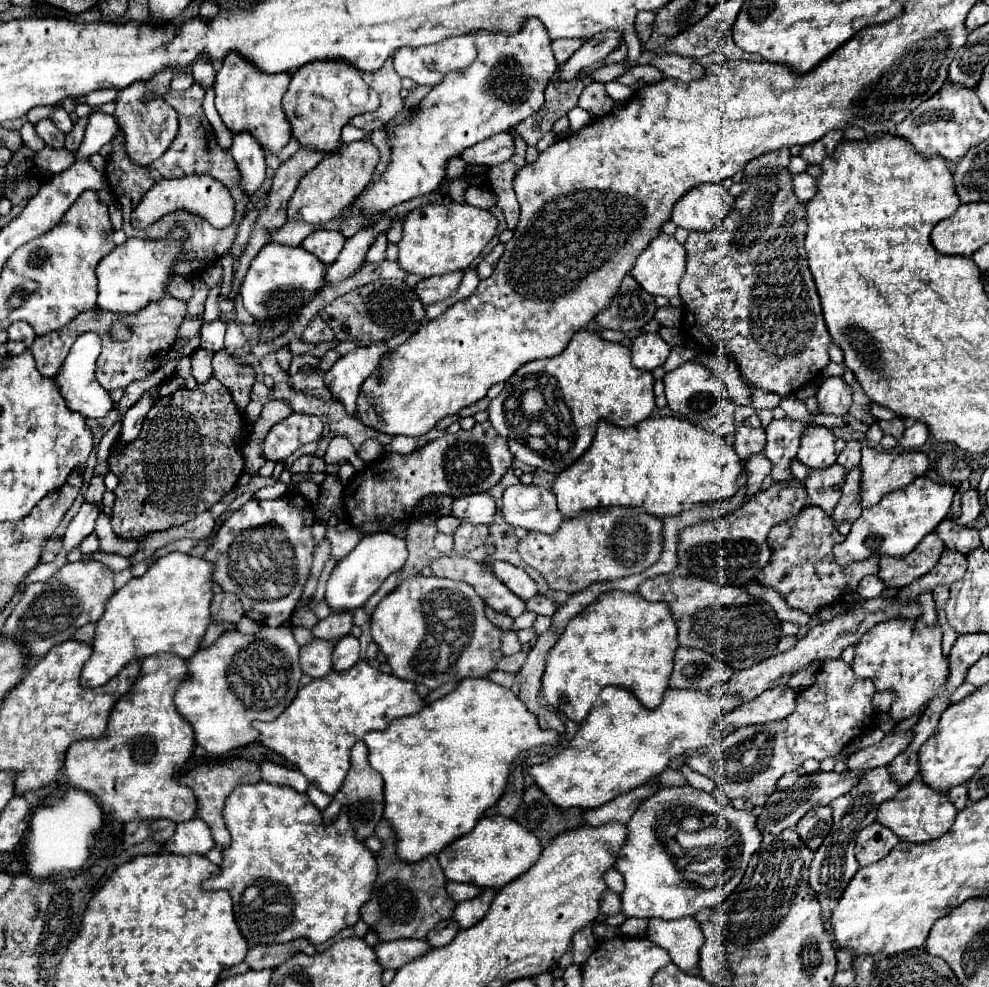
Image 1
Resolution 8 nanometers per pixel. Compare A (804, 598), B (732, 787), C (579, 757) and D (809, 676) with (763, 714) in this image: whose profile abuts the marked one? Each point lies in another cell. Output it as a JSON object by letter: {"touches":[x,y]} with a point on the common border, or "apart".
{"A":"apart","B":{"touches":[772,721]},"C":{"touches":[728,712]},"D":{"touches":[792,688]}}

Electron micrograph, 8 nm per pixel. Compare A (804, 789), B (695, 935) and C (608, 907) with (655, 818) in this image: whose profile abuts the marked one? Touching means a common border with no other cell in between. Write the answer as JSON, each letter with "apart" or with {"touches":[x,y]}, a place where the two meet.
{"A":{"touches":[758,827]},"B":{"touches":[672,919]},"C":{"touches":[621,902]}}

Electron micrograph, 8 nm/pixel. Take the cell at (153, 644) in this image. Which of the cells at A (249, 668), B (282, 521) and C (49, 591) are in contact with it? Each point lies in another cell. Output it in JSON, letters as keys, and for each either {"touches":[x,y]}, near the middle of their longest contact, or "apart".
{"A":{"touches":[193,654]},"B":{"touches":[212,569]},"C":{"touches":[105,606]}}

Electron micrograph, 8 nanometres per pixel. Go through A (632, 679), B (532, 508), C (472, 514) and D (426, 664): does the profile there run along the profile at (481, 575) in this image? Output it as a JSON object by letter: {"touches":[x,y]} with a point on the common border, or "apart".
{"A":"apart","B":"apart","C":"apart","D":{"touches":[464,582]}}

